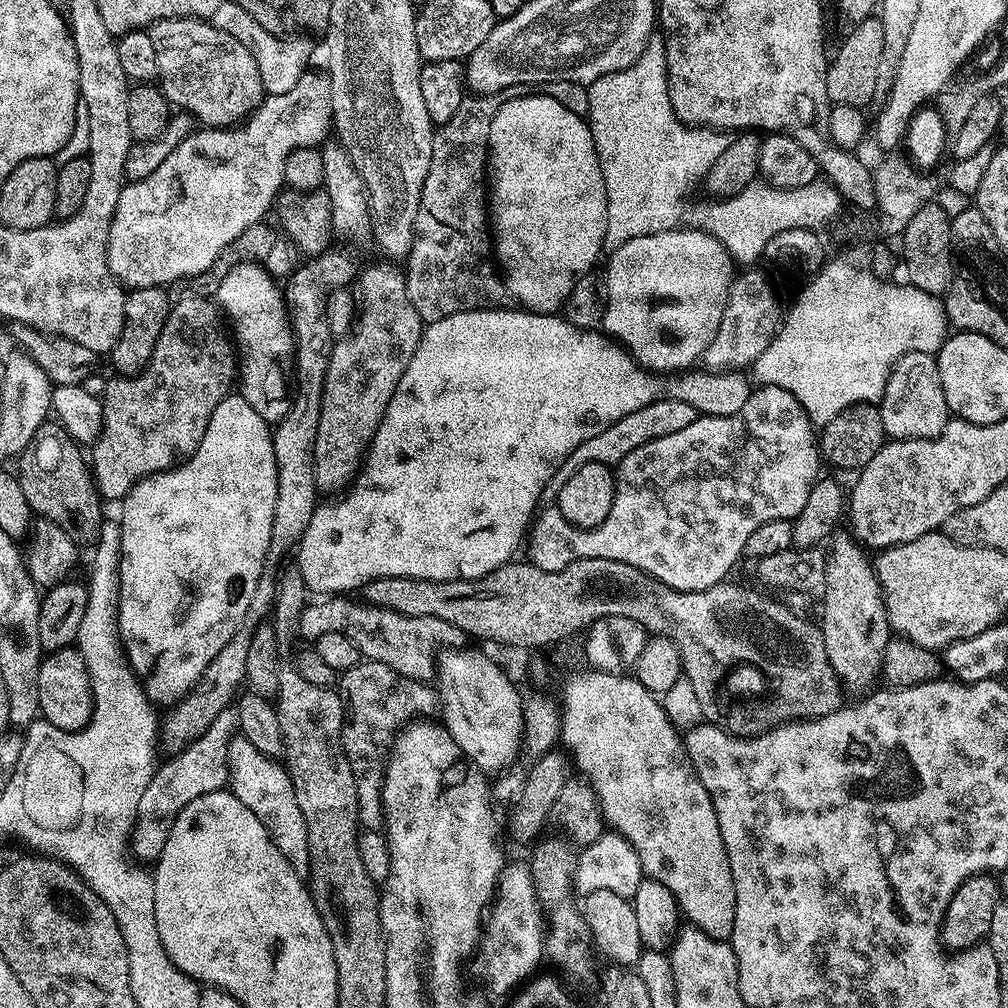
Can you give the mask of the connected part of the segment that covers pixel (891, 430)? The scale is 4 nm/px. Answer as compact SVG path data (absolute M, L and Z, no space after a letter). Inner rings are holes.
M907 352L888 375L884 397L878 402L878 407L885 437L894 440L933 440L935 436L940 436L948 424L950 413L946 406L946 394L942 394L942 378L938 378L935 355L931 352Z

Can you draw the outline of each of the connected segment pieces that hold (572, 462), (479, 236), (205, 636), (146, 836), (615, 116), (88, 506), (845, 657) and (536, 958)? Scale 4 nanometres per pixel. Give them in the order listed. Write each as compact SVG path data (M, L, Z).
M661 398L650 406L642 406L642 410L634 410L634 414L626 414L626 418L618 418L618 422L606 426L602 434L594 434L594 438L586 438L586 442L582 442L582 446L578 446L578 450L574 450L574 454L570 454L570 458L566 458L566 462L562 462L562 466L556 468L550 482L546 482L543 499L548 502L555 501L556 495L566 484L566 478L570 478L570 474L574 474L578 466L586 466L586 462L602 462L615 466L622 458L626 458L626 454L630 454L630 450L638 450L638 446L654 438L666 438L666 434L683 430L684 427L690 426L690 422L696 420L697 415L696 408L690 406L690 402L682 402L675 398Z
M496 94L465 95L450 122L432 133L432 157L418 202L416 236L406 257L406 290L414 310L425 322L475 308L498 308L509 303L503 279L494 267L490 217L486 211L486 169L490 122L502 100Z
M229 394L225 396L222 402L218 402L218 406L214 410L214 414L208 419L206 426L206 434L202 434L202 442L198 442L198 446L183 462L177 463L175 466L154 472L151 475L143 477L136 481L132 489L122 501L120 516L118 515L118 523L120 525L120 632L122 643L125 647L129 665L133 672L142 677L144 691L148 693L148 699L157 705L170 706L174 704L180 697L187 695L200 682L200 676L206 670L206 666L210 666L212 659L218 654L218 650L222 650L222 646L226 646L226 642L230 642L230 638L234 638L234 634L238 630L238 626L246 618L246 606L250 606L250 598L254 595L254 586L258 586L258 578L262 574L262 566L264 559L268 553L270 546L270 526L274 526L274 502L278 498L278 470L274 462L274 442L272 441L272 428L269 421L262 418L262 414L258 414L258 410L254 410L254 406L250 406L250 402L246 402L243 396L239 394Z
M221 718L208 727L205 732L198 737L194 743L188 745L183 751L175 753L166 764L161 763L154 775L150 786L146 786L146 794L142 794L142 802L138 802L138 815L136 816L136 824L132 828L130 837L130 852L137 856L140 860L149 860L155 862L159 860L162 854L162 846L166 846L166 838L170 838L170 830L174 826L174 822L178 818L178 814L182 814L182 810L190 802L194 802L194 798L198 798L202 794L210 794L211 792L221 791L228 784L228 742L234 732L233 721L228 718Z
M654 34L648 40L648 44L644 47L644 52L639 58L626 70L618 70L614 74L606 74L602 78L598 78L593 84L587 85L588 89L588 129L592 131L594 138L594 146L598 154L598 162L602 166L602 178L606 182L606 234L604 235L605 249L611 250L618 246L626 246L626 242L630 242L630 238L642 238L650 234L658 234L659 232L668 232L681 223L680 220L680 199L683 198L693 185L689 182L688 176L690 172L678 172L682 168L678 168L678 162L674 160L674 156L670 156L670 152L676 154L676 148L670 146L666 142L666 128L676 128L678 130L679 117L672 109L670 94L668 93L668 68L666 58L664 57L664 42L659 35Z
M56 422L38 426L34 438L19 453L18 477L26 501L39 519L54 522L77 546L92 546L100 539L102 497L85 457L84 460L80 457L81 449L70 446L67 435L61 432Z
M833 535L830 540L832 552L827 553L824 561L824 573L826 574L826 590L822 597L824 603L824 620L819 621L820 630L824 634L824 652L828 656L837 675L848 680L857 680L864 684L881 673L884 664L884 651L890 639L890 625L888 623L888 611L884 605L884 591L876 577L876 569L873 561L869 558L851 535Z
M509 863L500 875L494 898L482 934L482 952L484 948L488 980L492 983L493 990L511 993L517 986L523 985L537 971L535 968L539 966L540 960L545 959L542 918L534 899L531 871L525 865L523 868L520 864Z

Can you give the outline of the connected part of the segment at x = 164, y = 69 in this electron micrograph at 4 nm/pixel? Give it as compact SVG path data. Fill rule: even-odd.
M204 18L160 20L150 29L158 54L158 87L169 105L190 113L201 125L231 128L247 121L266 99L254 54Z

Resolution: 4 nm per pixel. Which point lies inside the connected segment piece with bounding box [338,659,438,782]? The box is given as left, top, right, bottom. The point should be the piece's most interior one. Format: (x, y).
(378, 701)

